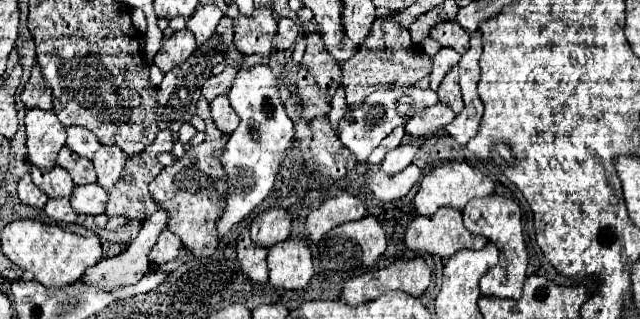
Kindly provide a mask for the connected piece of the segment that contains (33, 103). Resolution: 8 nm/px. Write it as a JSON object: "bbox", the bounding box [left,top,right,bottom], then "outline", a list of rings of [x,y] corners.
{"bbox":[21,65,51,109],"outline":[[[35,65],[31,69],[31,77],[25,83],[25,87],[23,87],[21,99],[23,99],[23,103],[29,109],[33,109],[33,107],[37,107],[37,109],[51,109],[51,87],[45,83],[39,65]]]}

